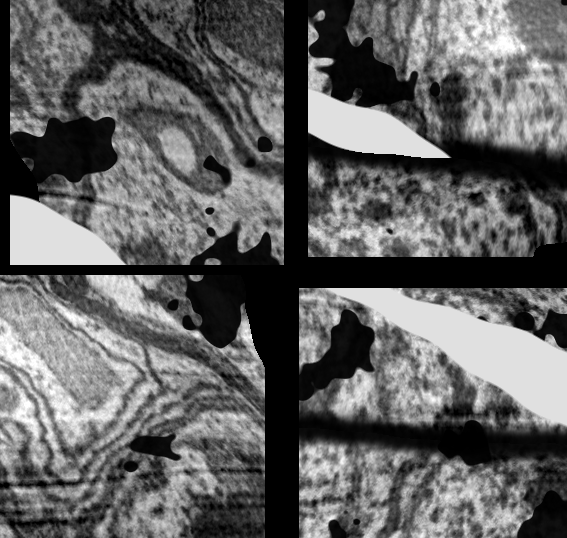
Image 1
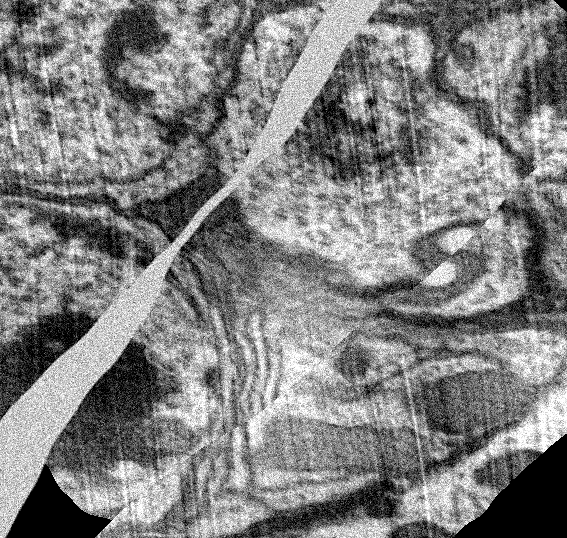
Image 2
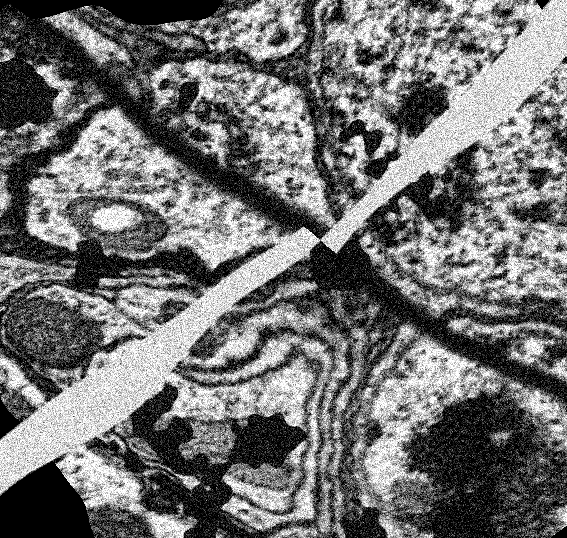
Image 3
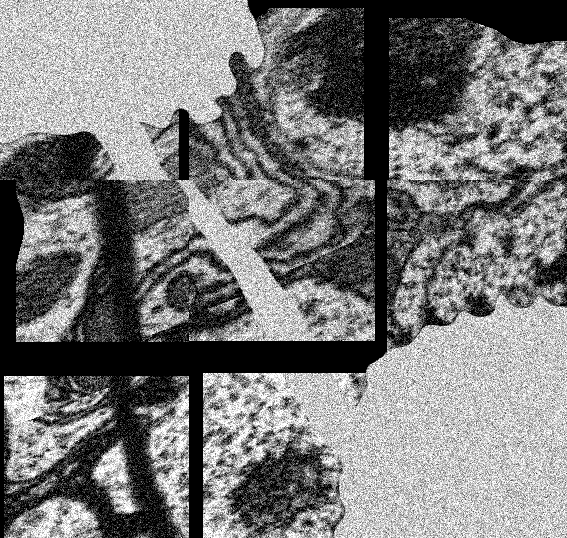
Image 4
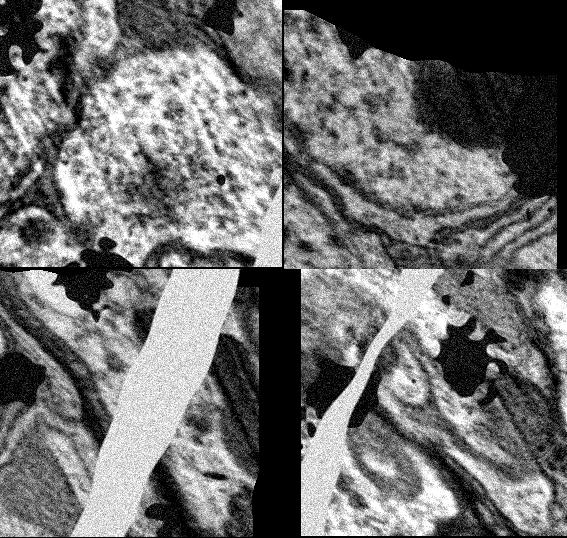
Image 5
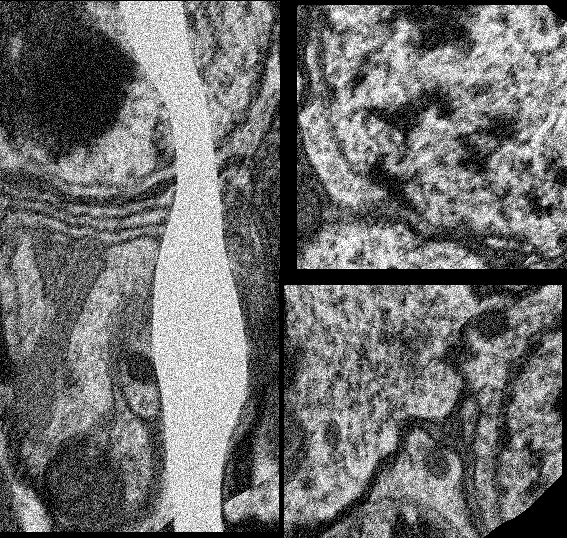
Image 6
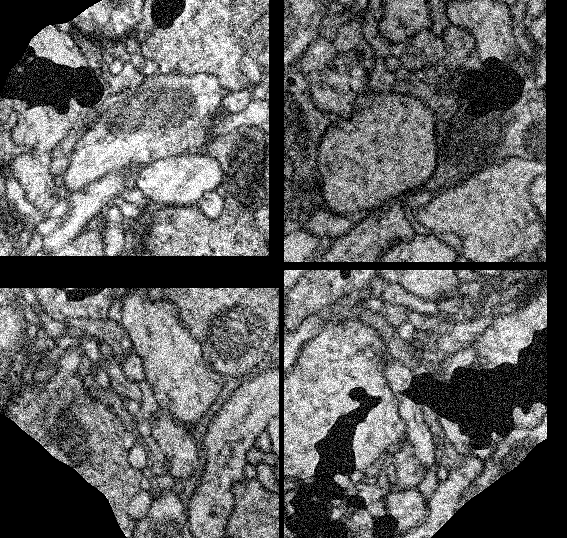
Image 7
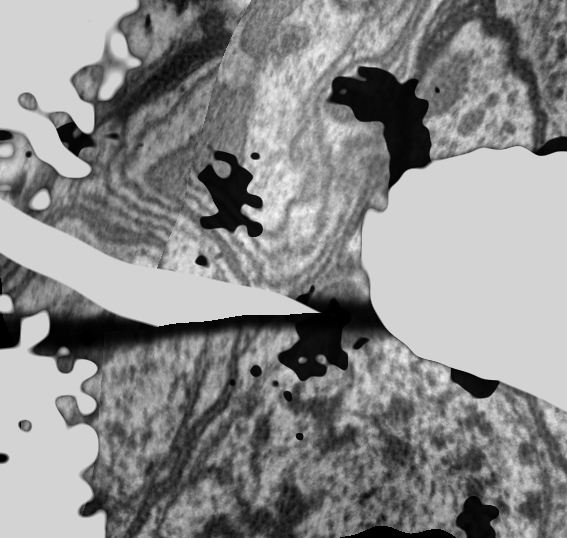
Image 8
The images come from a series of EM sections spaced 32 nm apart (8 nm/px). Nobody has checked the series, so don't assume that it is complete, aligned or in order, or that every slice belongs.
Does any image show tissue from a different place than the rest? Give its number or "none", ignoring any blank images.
7

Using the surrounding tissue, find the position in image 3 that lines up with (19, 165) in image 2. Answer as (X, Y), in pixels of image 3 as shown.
(543, 291)

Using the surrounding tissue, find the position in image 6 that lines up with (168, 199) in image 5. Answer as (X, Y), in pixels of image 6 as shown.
(402, 368)

